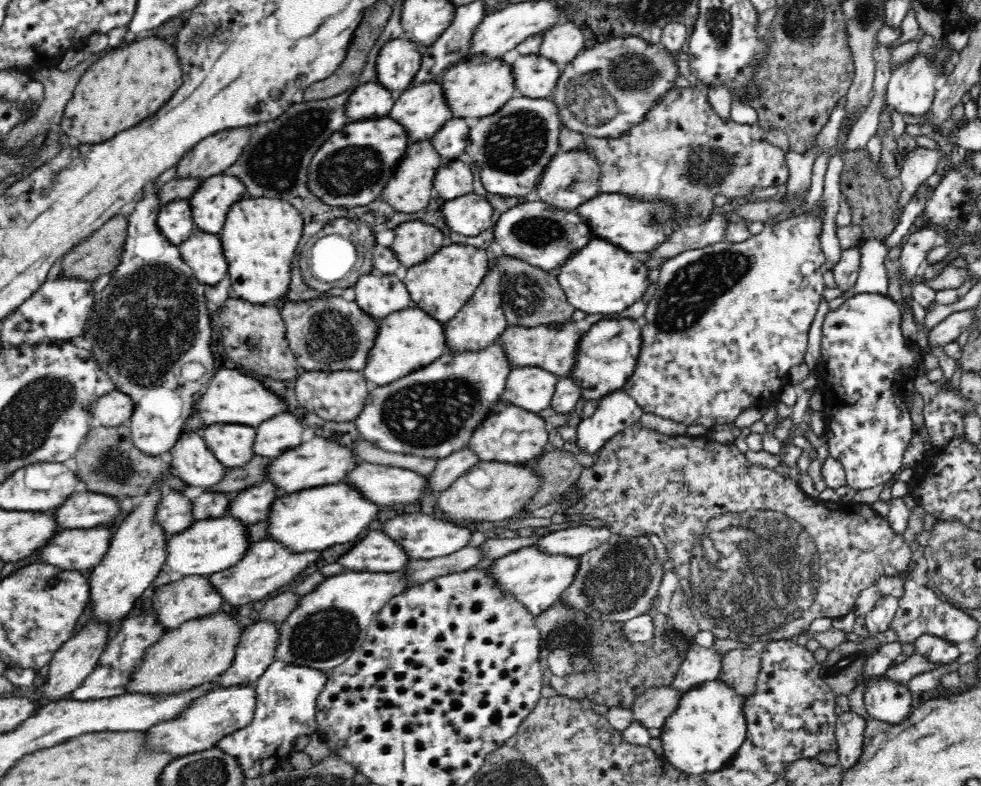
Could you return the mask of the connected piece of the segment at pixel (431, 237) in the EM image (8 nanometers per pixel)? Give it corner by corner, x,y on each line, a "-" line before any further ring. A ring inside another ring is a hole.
412,218
402,222
395,228
394,234
392,249
405,268
430,258
444,244
442,229
419,219

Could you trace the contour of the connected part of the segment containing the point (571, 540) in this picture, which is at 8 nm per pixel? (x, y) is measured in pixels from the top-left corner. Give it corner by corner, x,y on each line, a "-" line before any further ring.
574,526
542,536
536,545
546,549
548,553
568,553
580,557
602,546
610,537
610,527

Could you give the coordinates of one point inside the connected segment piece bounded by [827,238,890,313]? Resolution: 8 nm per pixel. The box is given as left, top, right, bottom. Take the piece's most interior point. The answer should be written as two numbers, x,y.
872,278

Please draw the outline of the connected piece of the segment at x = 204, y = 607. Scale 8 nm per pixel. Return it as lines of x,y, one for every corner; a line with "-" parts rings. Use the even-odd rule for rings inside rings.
208,575
175,577
171,583
160,586
152,598
152,610
155,610
155,615
159,616
158,621
168,631
179,628
190,620
218,613
222,604
224,604
224,597

